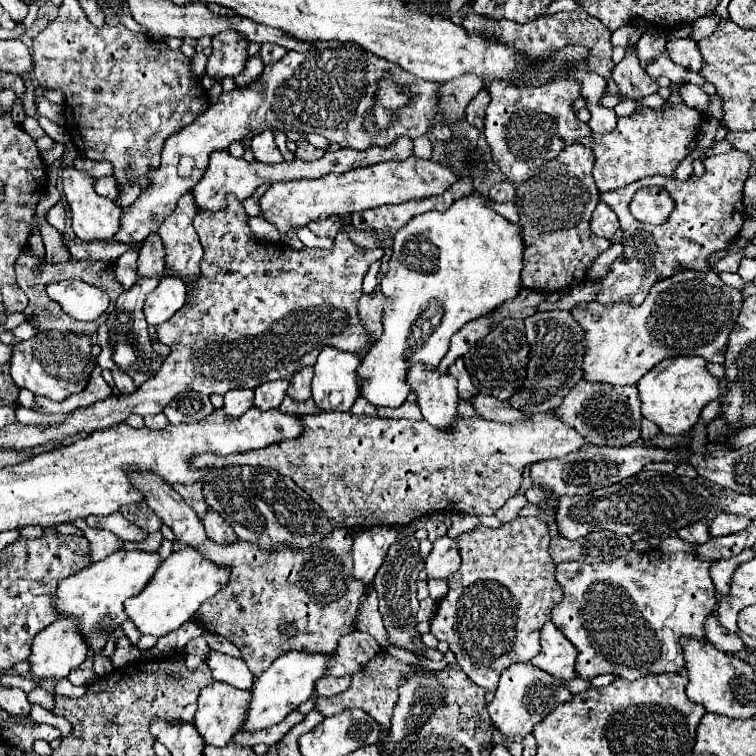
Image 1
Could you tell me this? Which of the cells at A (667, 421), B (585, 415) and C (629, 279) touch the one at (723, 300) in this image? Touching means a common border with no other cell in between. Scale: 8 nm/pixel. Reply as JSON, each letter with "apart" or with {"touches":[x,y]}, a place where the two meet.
{"A":{"touches":[672,357]},"B":{"touches":[607,383]},"C":{"touches":[642,301]}}

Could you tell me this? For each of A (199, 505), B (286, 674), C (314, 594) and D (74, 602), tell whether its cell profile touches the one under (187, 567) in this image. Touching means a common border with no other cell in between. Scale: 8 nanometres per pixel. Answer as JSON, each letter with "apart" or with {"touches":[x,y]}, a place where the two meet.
{"A":"apart","B":"apart","C":{"touches":[211,561]},"D":{"touches":[139,592]}}

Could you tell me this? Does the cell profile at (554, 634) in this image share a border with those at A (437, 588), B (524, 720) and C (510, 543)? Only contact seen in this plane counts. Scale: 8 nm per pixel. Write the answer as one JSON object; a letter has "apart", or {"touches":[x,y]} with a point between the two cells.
{"A":"apart","B":{"touches":[547,672]},"C":{"touches":[539,640]}}

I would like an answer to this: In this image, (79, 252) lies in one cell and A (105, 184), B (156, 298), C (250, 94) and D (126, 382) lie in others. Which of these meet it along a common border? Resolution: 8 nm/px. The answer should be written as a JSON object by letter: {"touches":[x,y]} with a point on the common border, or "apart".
{"A":"apart","B":"apart","C":{"touches":[126,242]},"D":"apart"}

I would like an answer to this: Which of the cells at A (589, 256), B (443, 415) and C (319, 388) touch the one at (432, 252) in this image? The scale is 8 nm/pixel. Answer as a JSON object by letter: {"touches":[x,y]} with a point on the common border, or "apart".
{"A":{"touches":[522,255]},"B":{"touches":[412,367]},"C":{"touches":[357,378]}}

